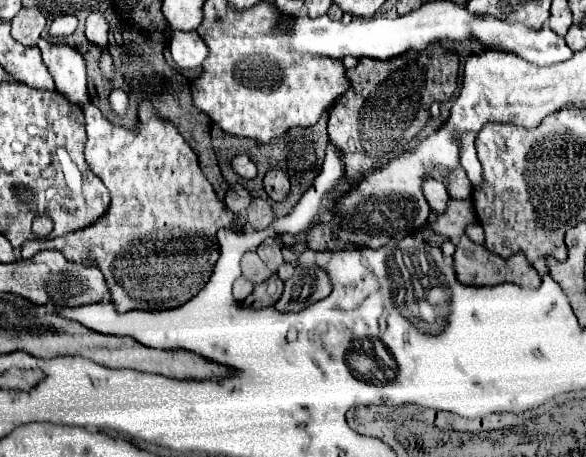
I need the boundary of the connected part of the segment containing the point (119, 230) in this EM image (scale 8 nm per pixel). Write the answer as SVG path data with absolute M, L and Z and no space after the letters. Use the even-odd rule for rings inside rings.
M149 100L137 102L137 128L133 130L107 120L93 102L87 102L83 112L87 122L85 160L113 194L109 210L95 224L73 234L53 240L41 238L25 242L21 256L31 258L39 250L59 250L75 262L95 264L101 268L111 288L111 300L117 304L119 312L139 310L139 306L147 312L179 308L207 284L209 276L213 274L213 262L217 262L219 256L217 230L223 226L235 226L237 216L225 206L225 202L217 198L211 182L199 168L195 152L189 148L175 124L165 120Z

